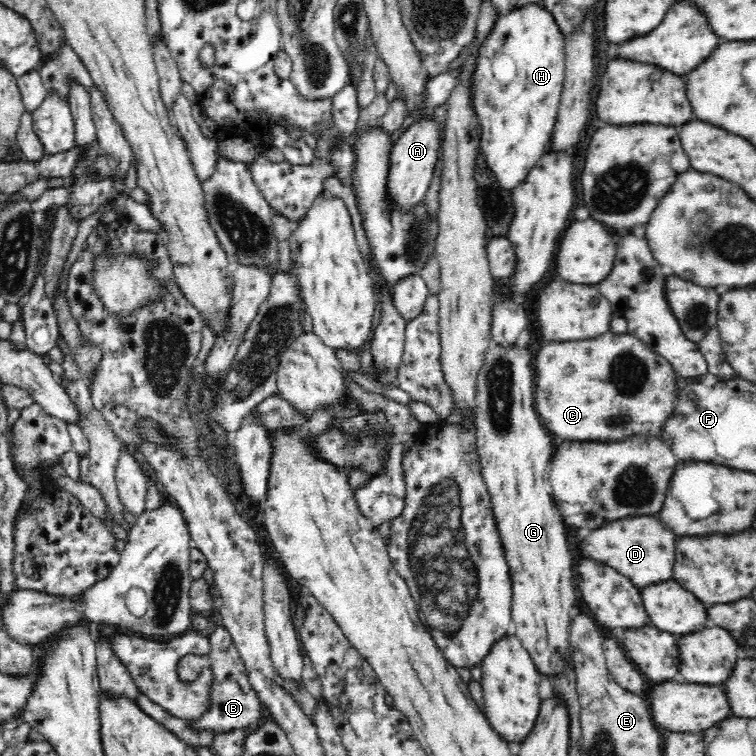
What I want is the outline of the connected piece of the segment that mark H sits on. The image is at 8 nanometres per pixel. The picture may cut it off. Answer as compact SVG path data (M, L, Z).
M529 2L502 14L482 44L474 68L474 107L482 125L480 153L504 188L514 188L546 151L556 124L566 69L565 36L554 15L540 3Z

